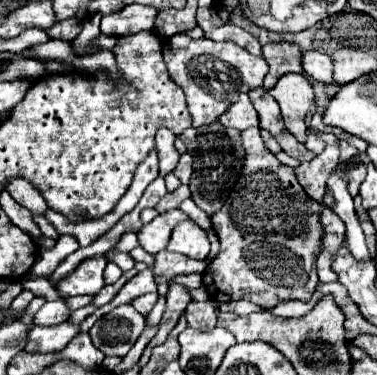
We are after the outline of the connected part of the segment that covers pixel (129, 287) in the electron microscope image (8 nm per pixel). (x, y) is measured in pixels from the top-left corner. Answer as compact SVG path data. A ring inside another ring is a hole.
M145 268L145 270L139 272L137 276L133 276L133 278L119 290L119 294L117 294L109 304L97 308L91 316L87 316L87 318L81 322L81 332L89 332L89 328L95 324L95 320L99 320L103 314L111 312L113 308L117 308L117 306L121 306L121 304L131 302L131 300L137 298L137 296L143 296L143 294L147 294L147 292L157 292L155 274L153 274L151 268Z

